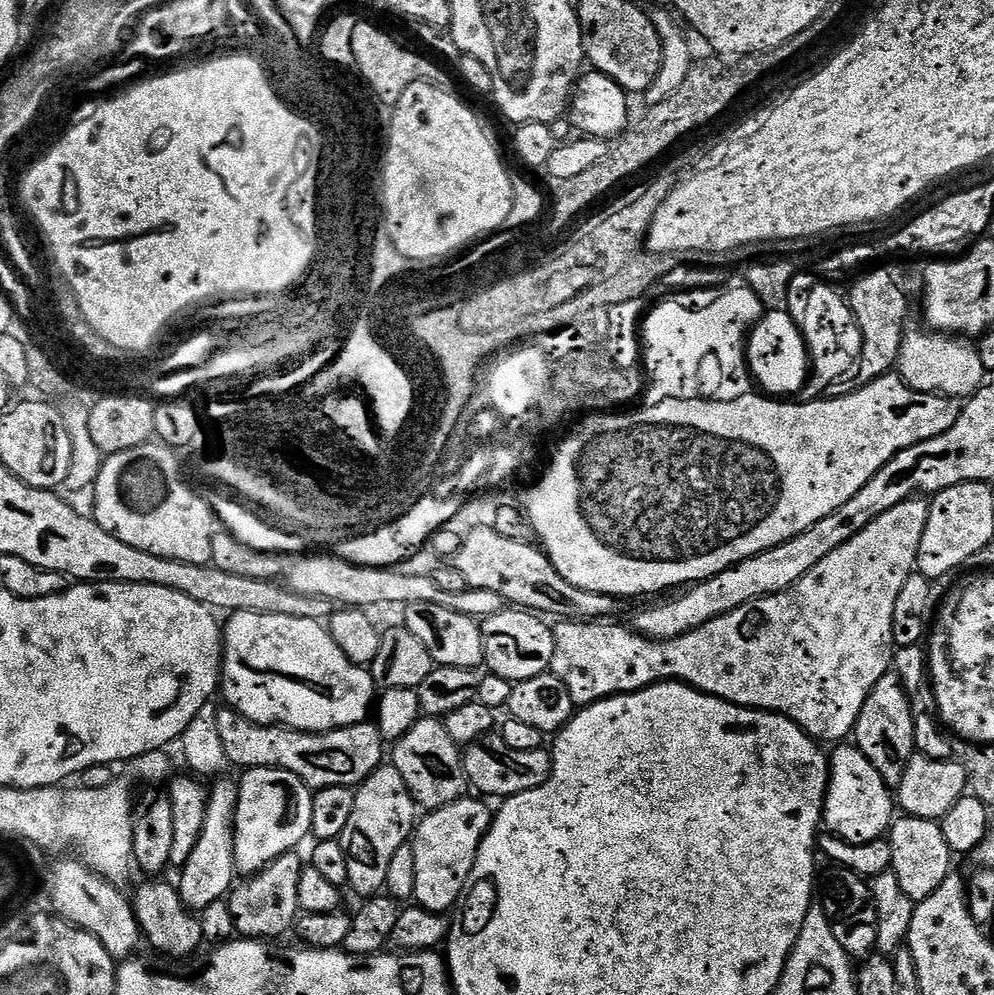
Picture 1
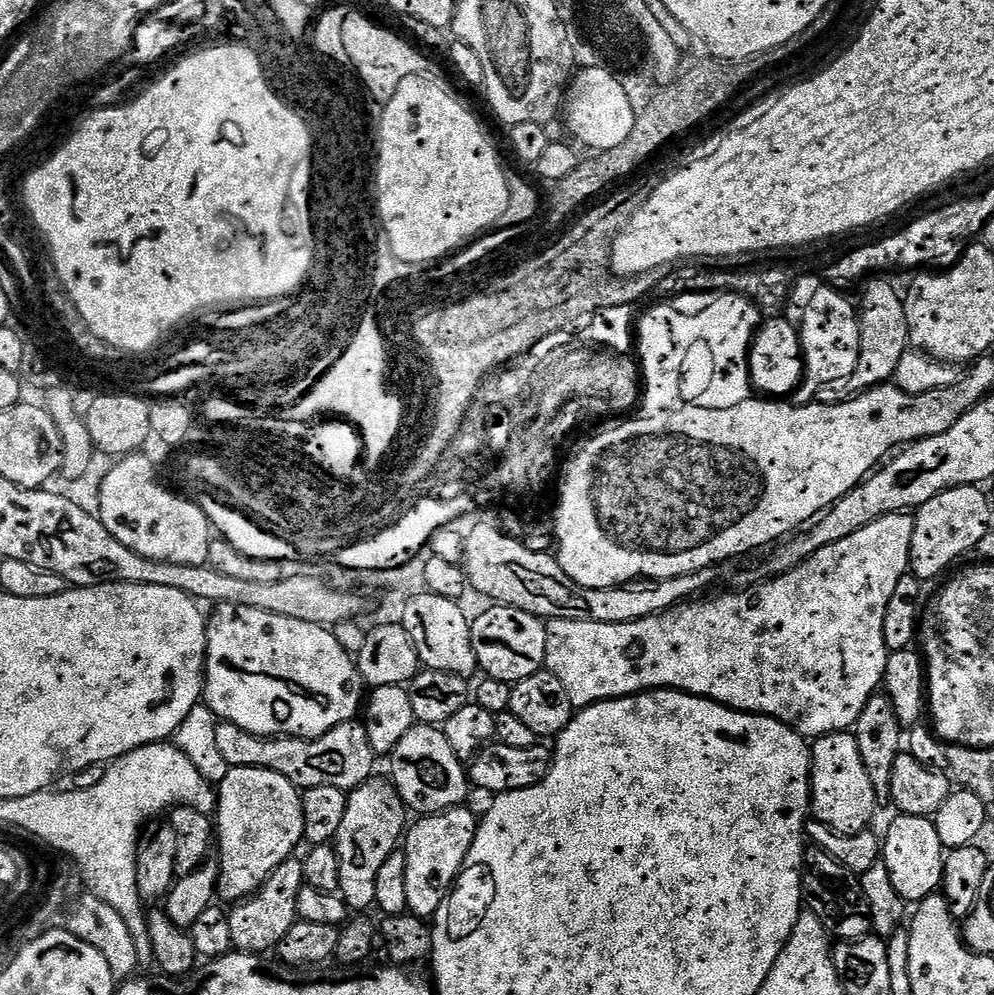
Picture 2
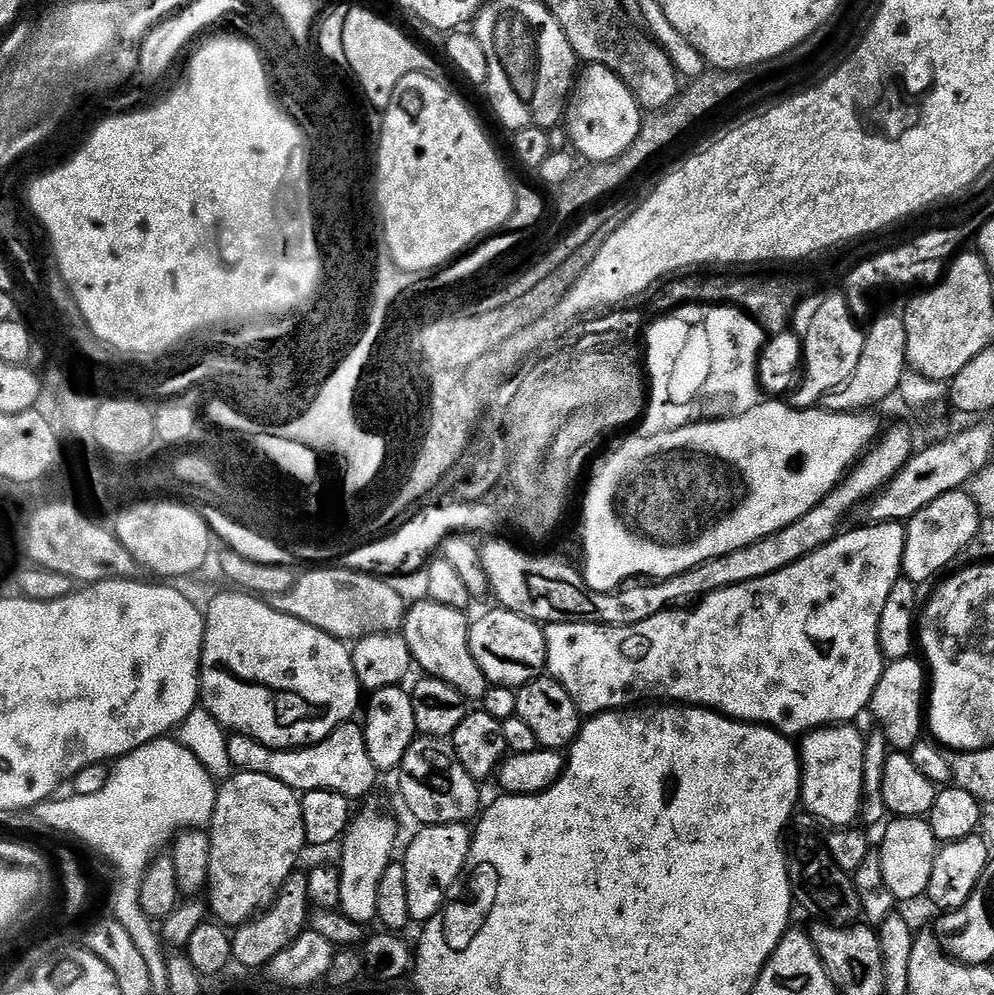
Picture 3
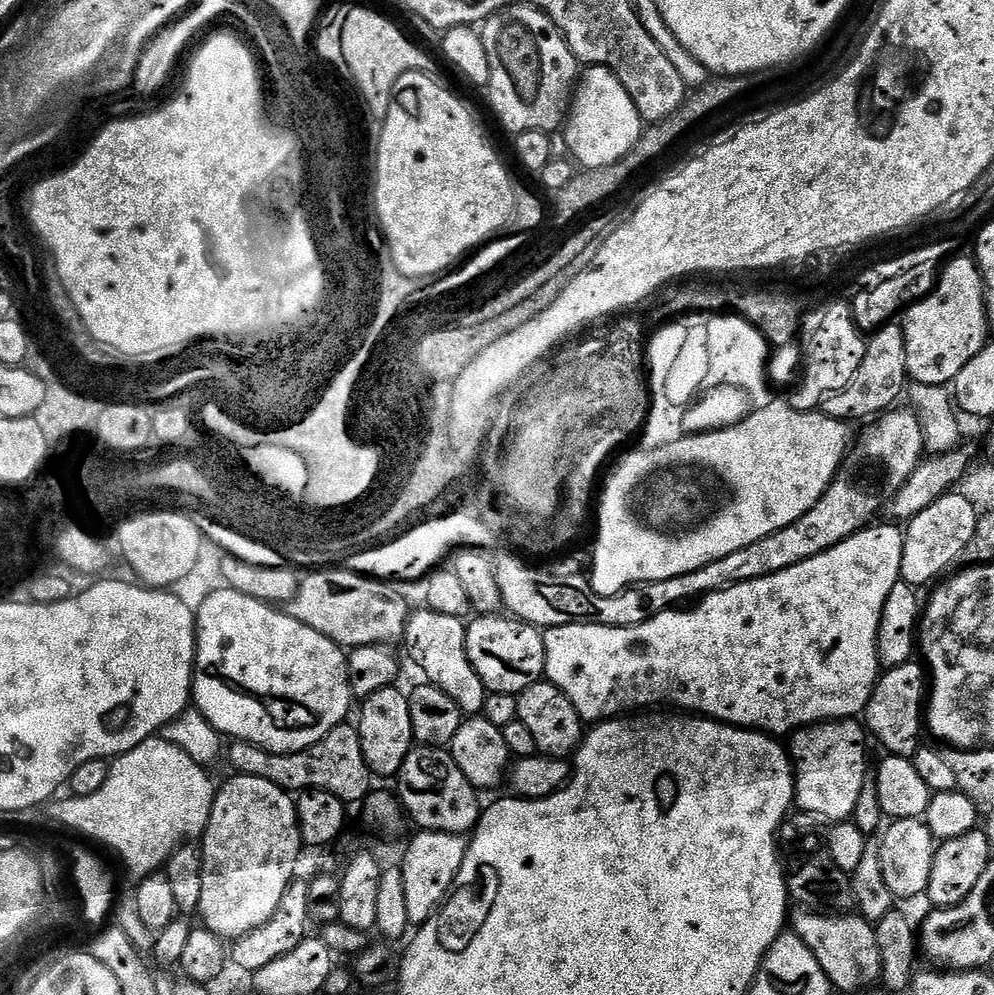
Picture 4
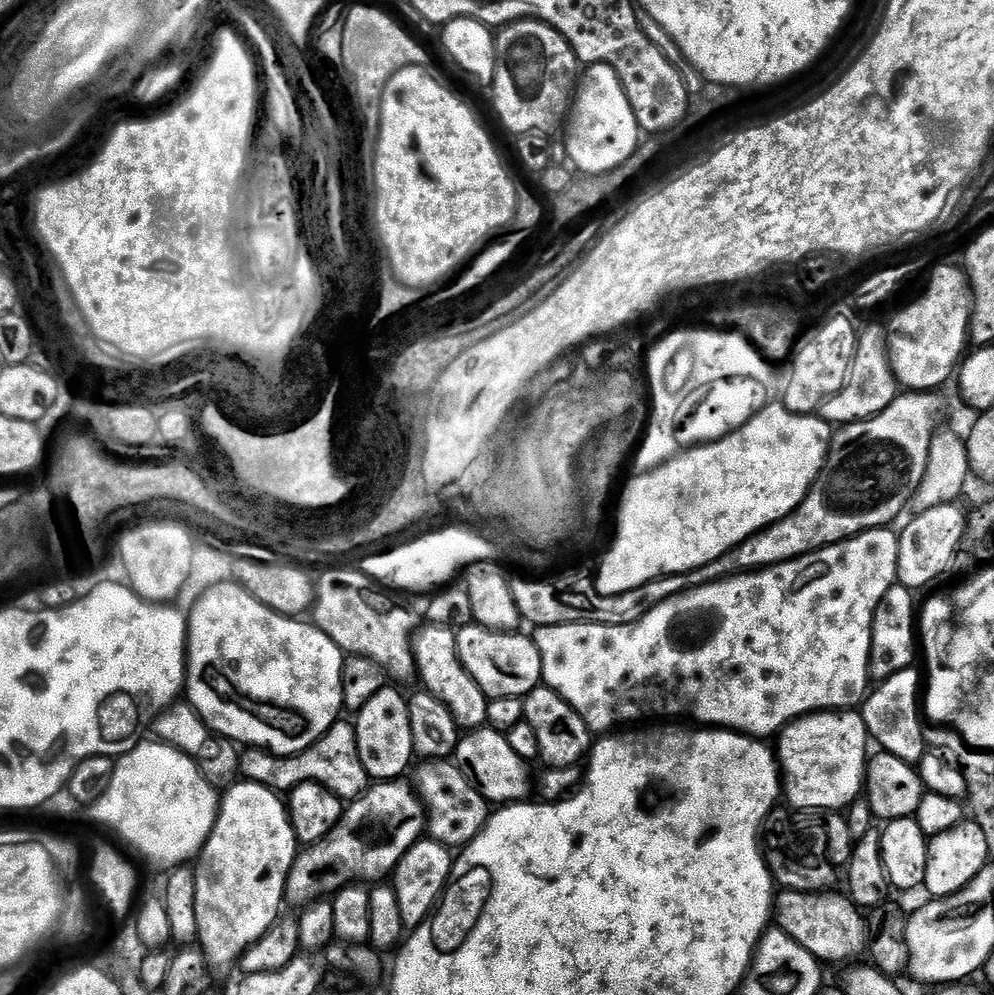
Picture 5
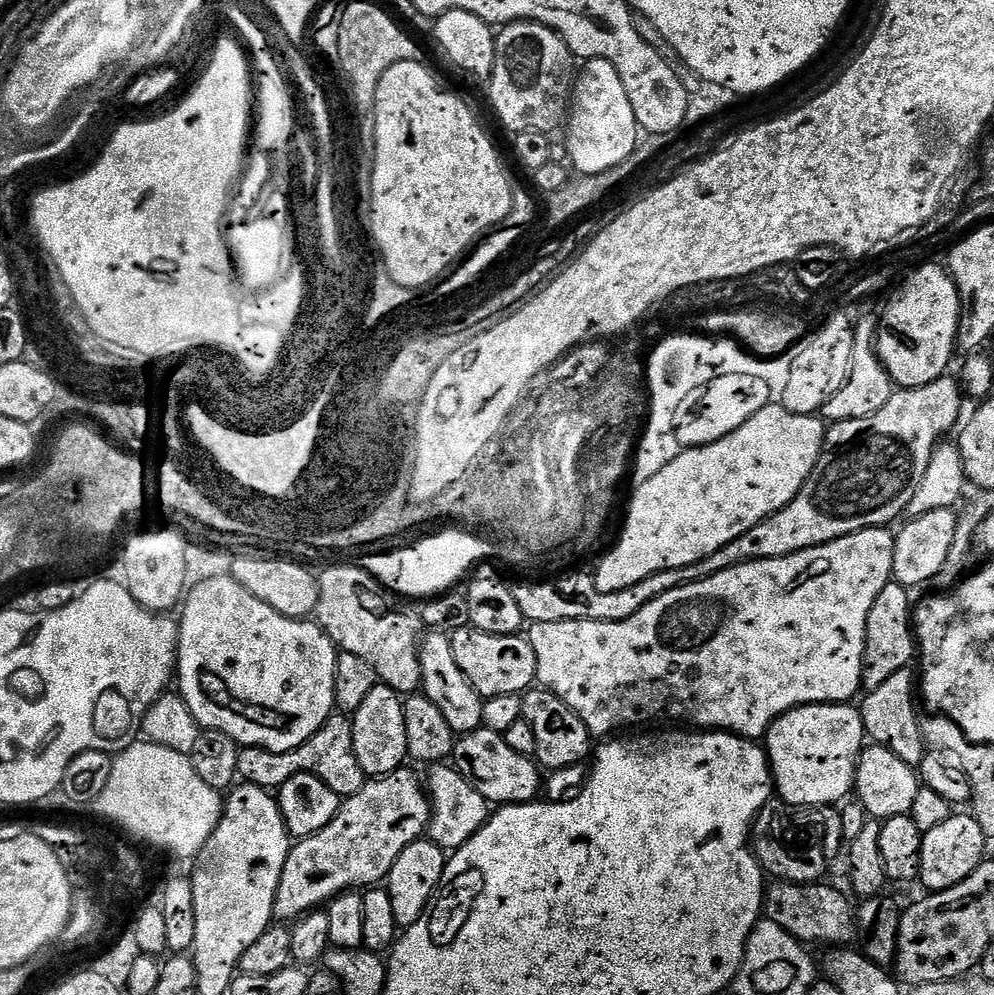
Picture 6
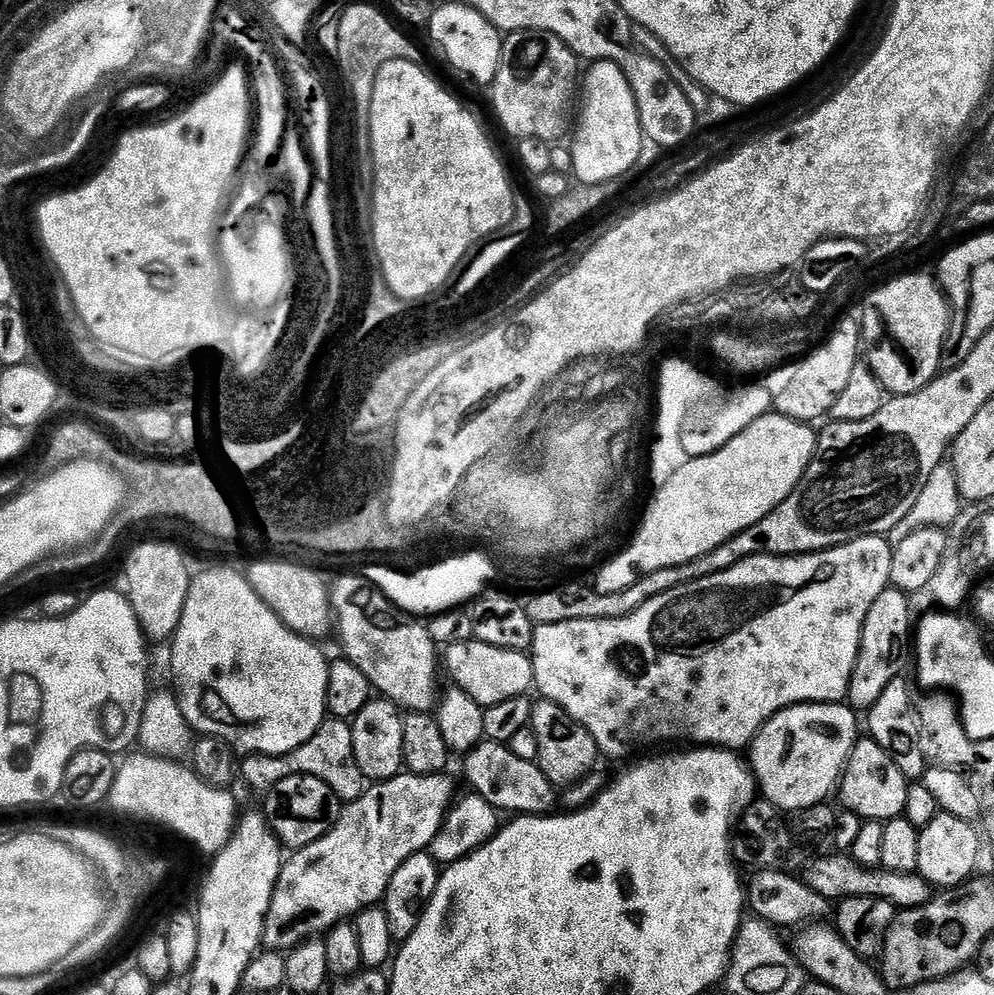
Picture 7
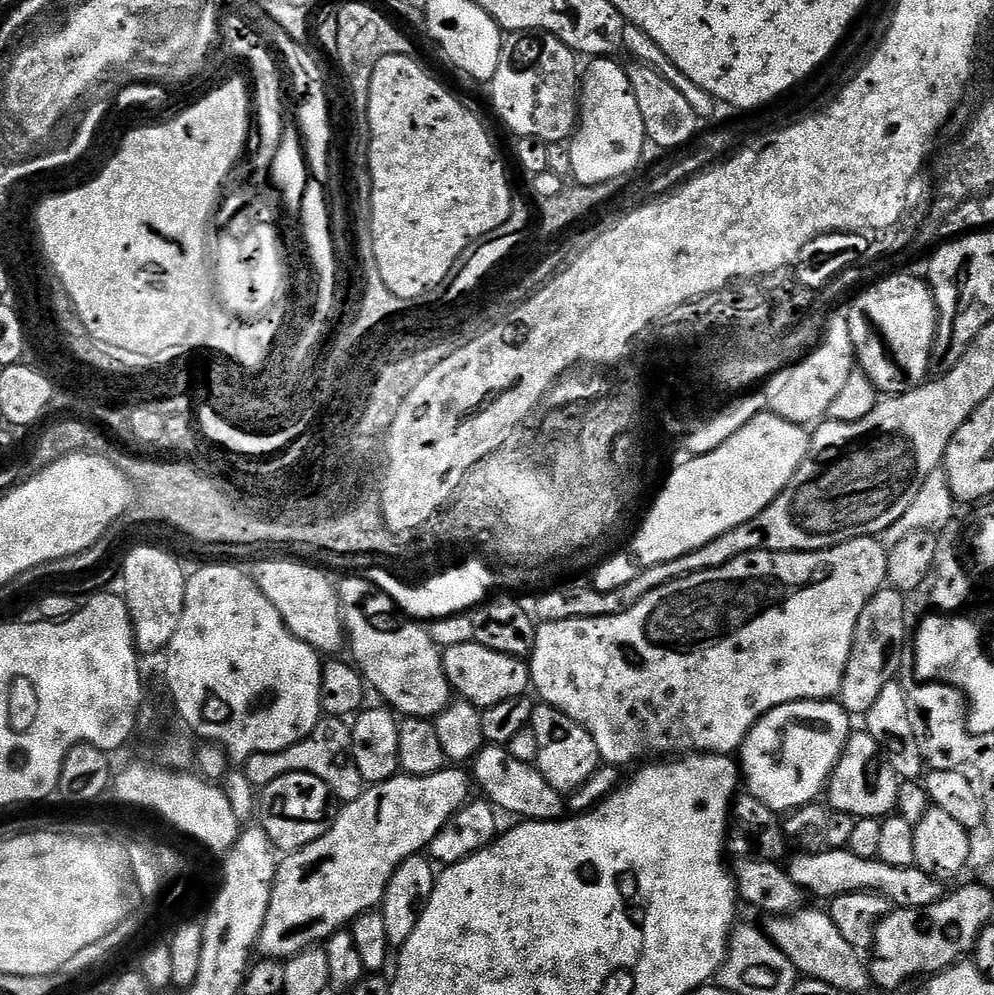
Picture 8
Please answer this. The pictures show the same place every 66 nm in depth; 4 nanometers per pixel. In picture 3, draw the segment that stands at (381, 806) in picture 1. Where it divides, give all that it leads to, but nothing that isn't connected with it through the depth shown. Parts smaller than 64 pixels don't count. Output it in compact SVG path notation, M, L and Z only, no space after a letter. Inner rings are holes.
M372 808L366 809L365 812L357 811L343 834L339 848L338 867L341 878L339 911L357 926L373 923L378 910L378 882L382 882L382 874L386 874L388 865L394 860L392 851L396 848L395 818L387 816L384 812L375 812Z

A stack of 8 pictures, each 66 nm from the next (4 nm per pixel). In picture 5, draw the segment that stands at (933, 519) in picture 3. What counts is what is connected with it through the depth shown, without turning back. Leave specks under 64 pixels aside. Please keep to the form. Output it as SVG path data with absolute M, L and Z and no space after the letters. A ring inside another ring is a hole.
M959 503L942 504L911 517L904 529L899 529L898 570L896 578L905 588L919 590L936 580L952 564L960 543L965 543L966 512Z

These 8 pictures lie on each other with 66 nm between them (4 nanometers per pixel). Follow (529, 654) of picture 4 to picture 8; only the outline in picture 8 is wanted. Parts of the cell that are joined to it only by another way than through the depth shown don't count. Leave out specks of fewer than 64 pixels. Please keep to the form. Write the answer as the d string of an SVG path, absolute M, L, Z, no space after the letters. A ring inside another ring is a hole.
M478 643L463 644L462 646L450 646L443 649L444 673L448 683L452 686L452 691L461 700L468 701L469 704L478 709L486 709L490 706L498 706L498 702L506 702L515 696L525 695L530 688L530 668L521 657L502 654L498 650L490 650L486 646Z

